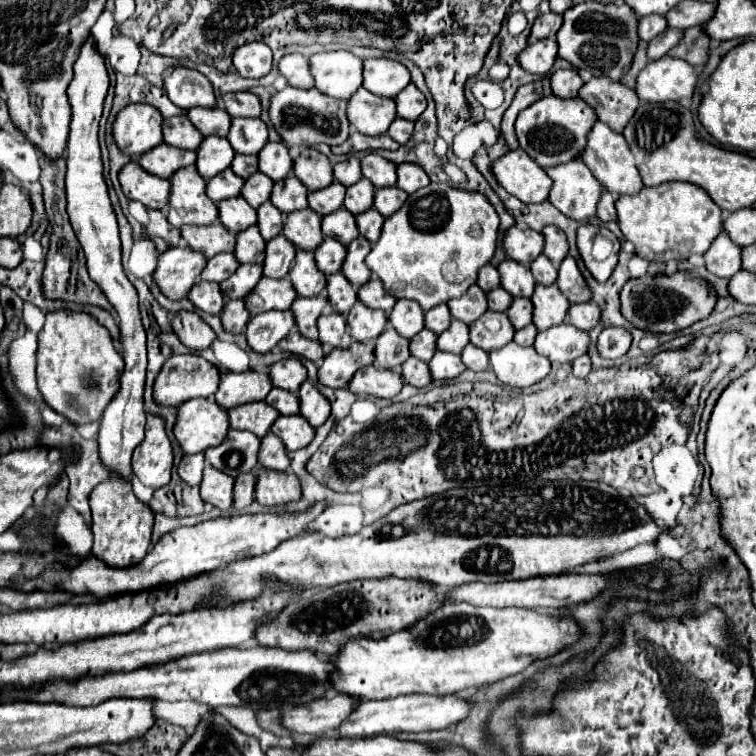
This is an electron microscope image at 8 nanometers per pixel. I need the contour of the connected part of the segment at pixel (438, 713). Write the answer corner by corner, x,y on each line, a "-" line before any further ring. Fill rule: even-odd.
413,694
413,696
397,696
389,700
369,700
361,702
357,710
341,724
339,732
347,738
351,736
377,736
377,734
397,734
397,732
425,732
425,730
443,730
459,724
467,718
471,710
471,702
457,696
427,696
427,694

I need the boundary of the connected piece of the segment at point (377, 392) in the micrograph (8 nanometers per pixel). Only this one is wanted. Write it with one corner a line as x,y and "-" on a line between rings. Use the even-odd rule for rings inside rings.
365,366
355,372
347,390
359,398
365,398
365,396
393,398
399,394
401,386
403,386
403,380
401,380
399,372
375,368
375,366

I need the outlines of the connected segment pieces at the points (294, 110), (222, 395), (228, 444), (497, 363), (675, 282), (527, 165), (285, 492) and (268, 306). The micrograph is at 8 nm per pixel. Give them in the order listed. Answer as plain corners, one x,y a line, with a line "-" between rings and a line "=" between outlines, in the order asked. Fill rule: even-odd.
287,86
281,92
275,92
269,106
269,120
275,128
275,132
281,136
281,140
291,146
311,146
311,144
343,144
349,136
349,122
345,120
345,108
347,100
333,100
331,96
325,96
311,90
297,90
=
253,370
235,374
223,374
221,372
221,382
219,382
219,390
215,392
215,402
221,408
235,408
241,406
245,402
257,402
257,400
265,400
265,396
271,390
271,380
269,376
257,374
=
229,430
227,438
219,446
207,448
203,454
211,466
235,478
255,468
257,452
259,452
257,436
253,436
251,432
=
509,342
503,348
489,352
489,364
495,376
513,388
525,388
539,380
543,380
549,370
551,362
545,356
537,356
533,348
521,348
519,344
=
675,272
671,276
645,274
639,278
629,278
619,292
619,300
621,300
623,318
631,322
635,328
653,334
661,332
671,334
707,318
715,308
717,294
709,288
705,280
691,278
687,276
687,272
=
523,148
509,150
491,164
491,172
497,182
521,202
545,202
549,188
553,186
543,168
539,168
=
261,468
257,472
255,500
263,506
277,506
285,502
295,502
301,496
301,484
293,472
277,472
=
261,278
257,286
245,296
245,308
251,316
269,312
269,310
289,310
289,304
297,294
293,288
289,288
289,280
273,280
273,278

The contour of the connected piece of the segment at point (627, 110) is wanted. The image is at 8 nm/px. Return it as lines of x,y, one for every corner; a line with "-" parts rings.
605,76
583,84
579,98
585,100
595,110
597,120
613,128
613,132
623,132
625,124
631,120
633,112
639,106
637,94
631,88
625,88

